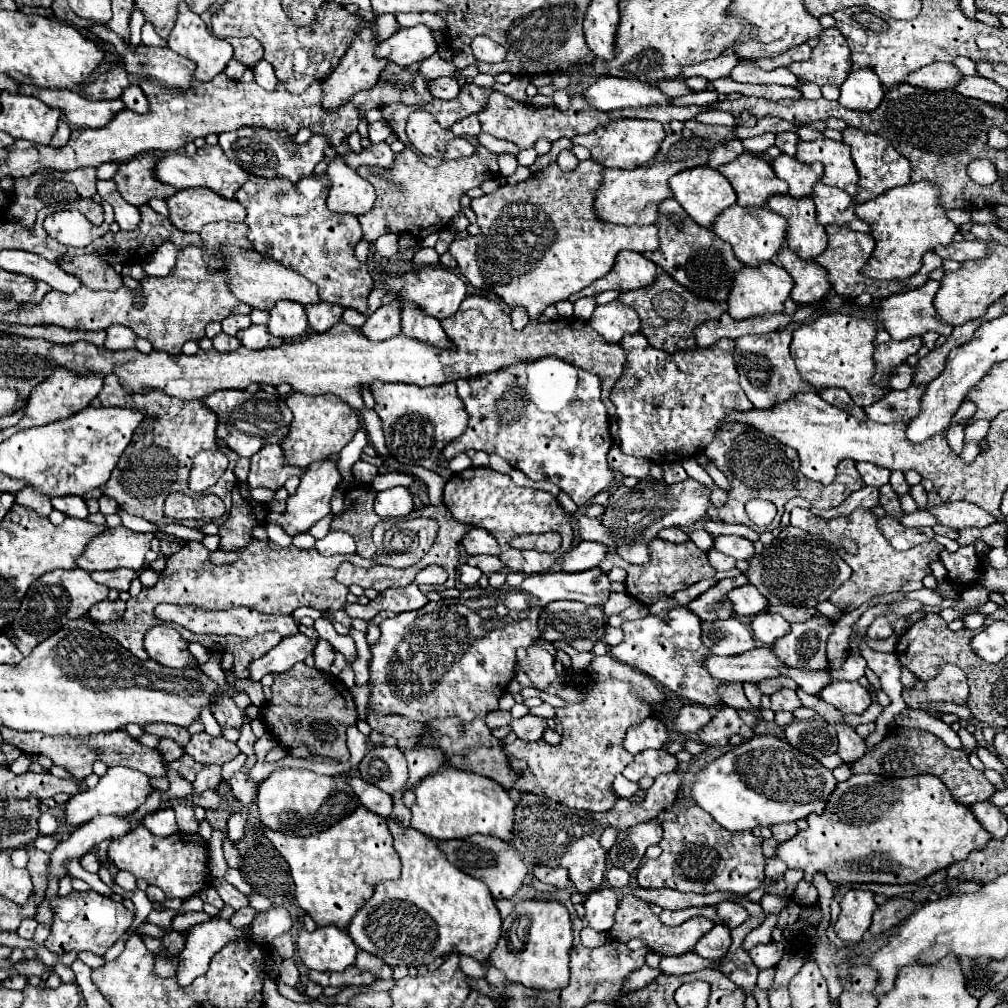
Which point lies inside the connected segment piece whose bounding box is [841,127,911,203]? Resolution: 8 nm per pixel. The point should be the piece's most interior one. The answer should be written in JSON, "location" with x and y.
{"location":[880,165]}

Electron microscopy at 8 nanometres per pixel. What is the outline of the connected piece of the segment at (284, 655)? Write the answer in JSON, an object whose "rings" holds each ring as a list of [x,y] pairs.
{"rings":[[[303,633],[283,637],[277,647],[273,647],[267,655],[255,659],[249,665],[249,679],[261,681],[261,677],[267,673],[283,673],[283,671],[291,669],[295,663],[299,663],[307,655],[311,655],[315,645],[317,645],[317,641]]]}

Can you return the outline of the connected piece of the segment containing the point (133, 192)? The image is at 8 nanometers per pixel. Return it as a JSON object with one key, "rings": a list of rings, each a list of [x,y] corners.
{"rings":[[[141,155],[133,161],[119,165],[113,181],[117,183],[117,189],[127,203],[139,207],[153,197],[167,199],[175,193],[171,185],[165,185],[151,175],[151,167],[157,159],[157,155]]]}

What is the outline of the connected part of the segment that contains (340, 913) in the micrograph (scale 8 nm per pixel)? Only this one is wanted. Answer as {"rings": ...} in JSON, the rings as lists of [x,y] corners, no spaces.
{"rings":[[[363,805],[357,807],[353,815],[327,829],[327,837],[323,837],[323,831],[295,837],[267,827],[261,829],[289,865],[299,907],[309,913],[319,927],[333,923],[345,929],[357,909],[373,895],[375,885],[383,879],[397,879],[401,873],[401,861],[393,849],[393,837],[385,819],[379,819]]]}

